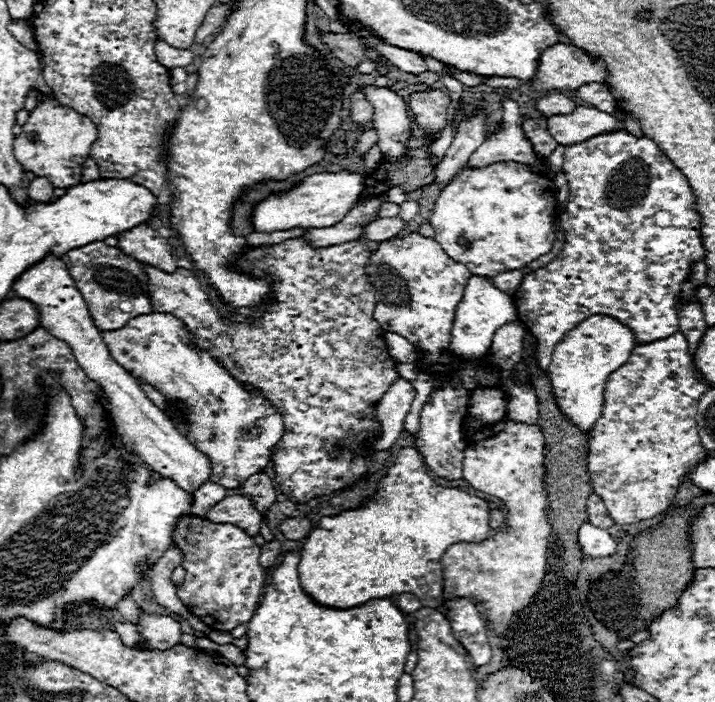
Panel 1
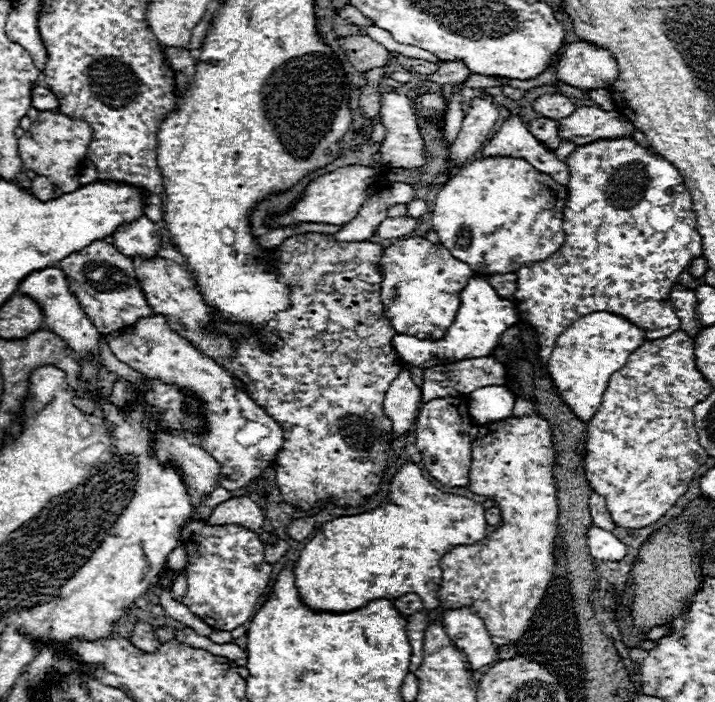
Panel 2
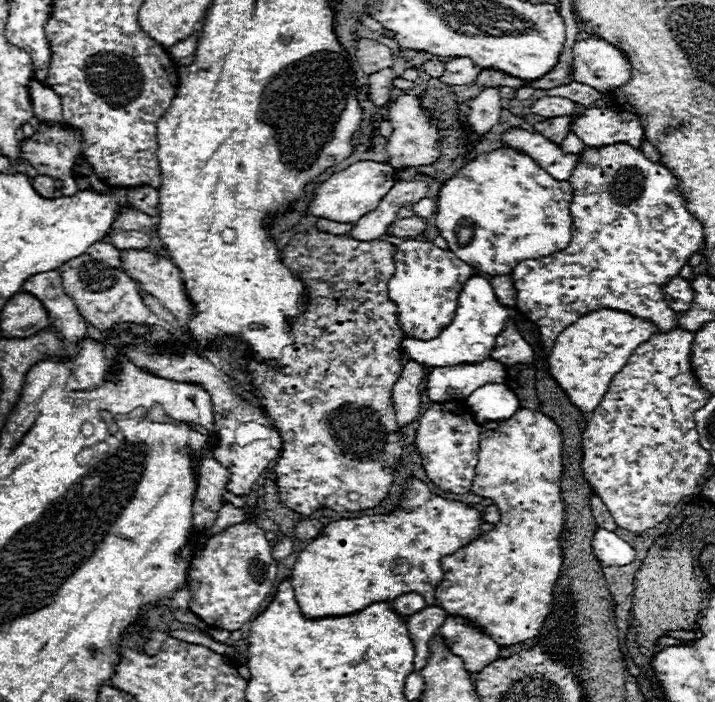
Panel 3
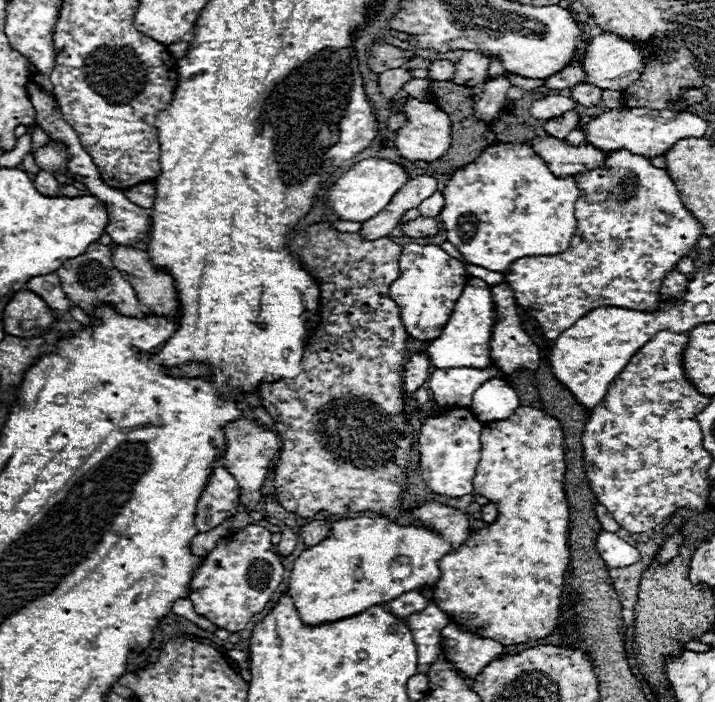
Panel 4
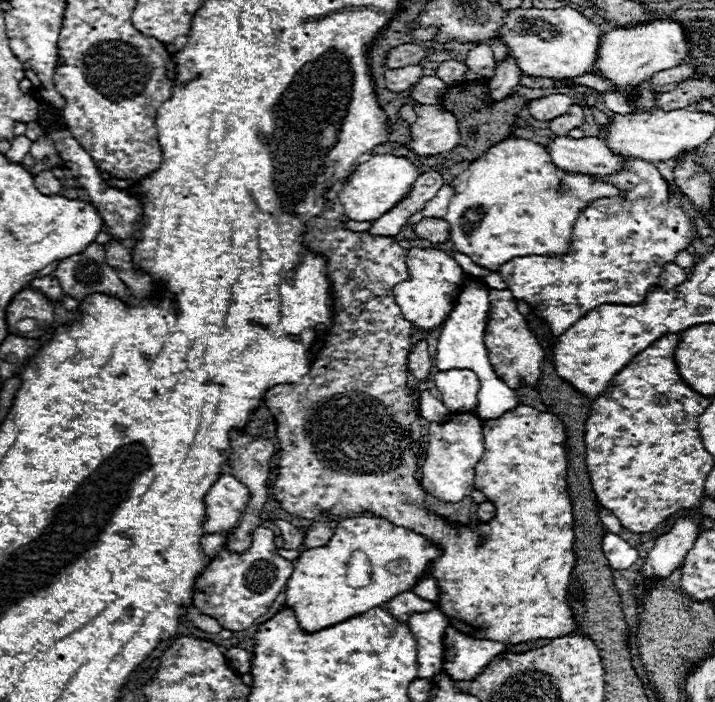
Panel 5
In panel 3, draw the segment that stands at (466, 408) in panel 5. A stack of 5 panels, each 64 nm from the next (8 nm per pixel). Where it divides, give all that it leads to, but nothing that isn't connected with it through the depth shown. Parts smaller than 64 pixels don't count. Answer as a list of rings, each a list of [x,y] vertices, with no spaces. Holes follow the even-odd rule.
[[[488,358],[480,364],[432,368],[428,372],[428,398],[436,402],[466,400],[476,388],[488,382],[504,382],[506,368]]]

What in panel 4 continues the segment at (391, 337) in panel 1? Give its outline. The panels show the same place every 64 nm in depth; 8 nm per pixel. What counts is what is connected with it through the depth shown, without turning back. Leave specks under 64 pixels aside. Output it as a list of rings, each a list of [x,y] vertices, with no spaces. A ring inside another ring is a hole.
[[[470,278],[468,284],[464,286],[464,292],[456,300],[454,312],[452,312],[450,320],[446,322],[442,334],[436,340],[432,340],[428,348],[424,348],[420,352],[426,352],[436,368],[488,368],[490,366],[490,344],[488,342],[490,342],[494,320],[496,320],[496,314],[494,314],[494,304],[492,304],[492,296],[490,296],[490,286],[480,278]]]

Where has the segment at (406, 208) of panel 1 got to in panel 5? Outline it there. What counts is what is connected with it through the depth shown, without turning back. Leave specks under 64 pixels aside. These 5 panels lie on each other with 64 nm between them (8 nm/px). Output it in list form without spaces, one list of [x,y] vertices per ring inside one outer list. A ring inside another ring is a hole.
[[[444,184],[440,188],[440,192],[436,194],[436,198],[432,198],[426,208],[424,208],[424,218],[442,218],[446,214],[446,208],[448,208],[448,202],[450,198],[454,196],[454,188],[452,184]]]

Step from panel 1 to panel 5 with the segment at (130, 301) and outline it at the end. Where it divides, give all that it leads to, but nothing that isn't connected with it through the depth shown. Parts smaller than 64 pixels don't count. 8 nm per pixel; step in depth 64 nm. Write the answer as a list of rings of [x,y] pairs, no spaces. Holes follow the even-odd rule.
[[[92,242],[84,252],[62,260],[52,276],[56,276],[62,290],[78,302],[94,292],[116,296],[126,304],[130,302],[126,294],[126,284],[116,276],[114,268],[106,264],[104,246],[96,242]]]

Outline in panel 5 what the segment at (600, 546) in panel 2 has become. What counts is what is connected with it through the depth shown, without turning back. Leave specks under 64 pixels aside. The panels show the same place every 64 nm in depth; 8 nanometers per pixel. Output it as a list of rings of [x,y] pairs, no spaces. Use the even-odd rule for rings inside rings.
[[[606,532],[602,538],[602,552],[612,570],[628,570],[638,560],[638,550],[632,548],[618,534]]]

